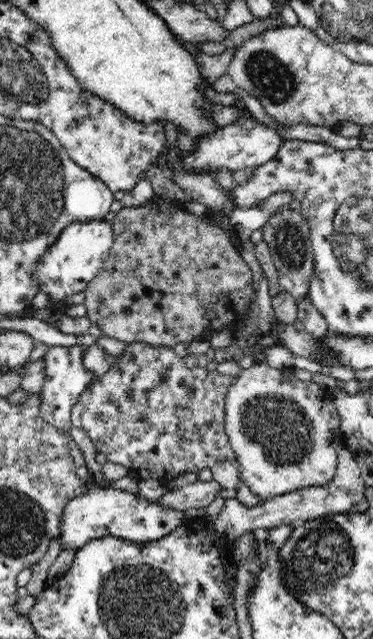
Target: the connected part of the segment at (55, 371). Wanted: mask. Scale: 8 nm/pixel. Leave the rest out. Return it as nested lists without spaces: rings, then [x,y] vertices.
[[[83,346],[51,347],[51,350],[44,354],[42,362],[45,364],[44,380],[39,394],[43,402],[39,410],[43,412],[45,422],[49,422],[55,428],[69,430],[72,423],[70,419],[72,408],[79,402],[81,394],[97,383],[95,372],[89,372],[83,366]]]

